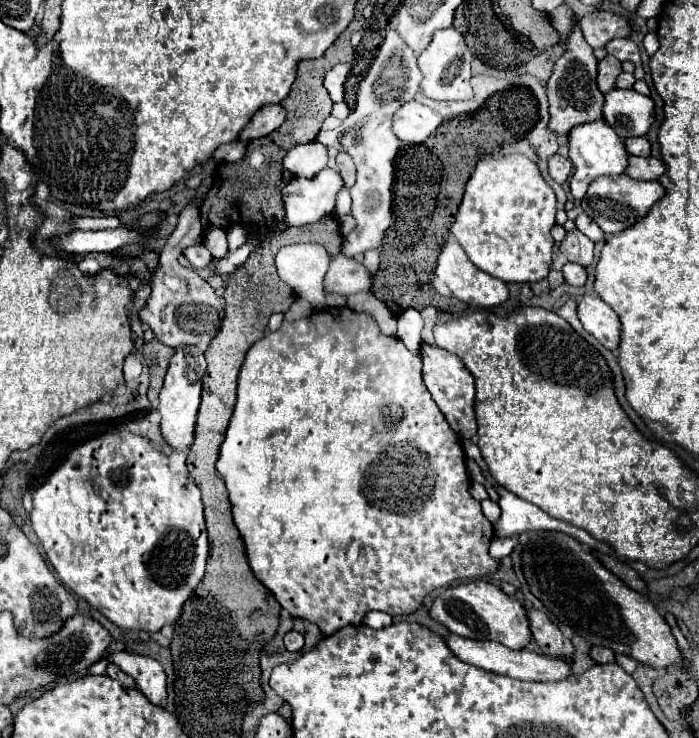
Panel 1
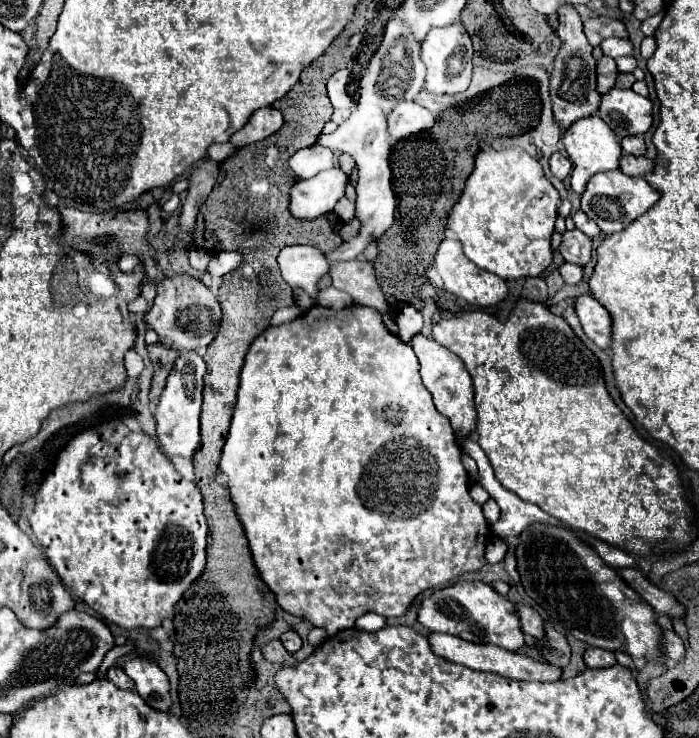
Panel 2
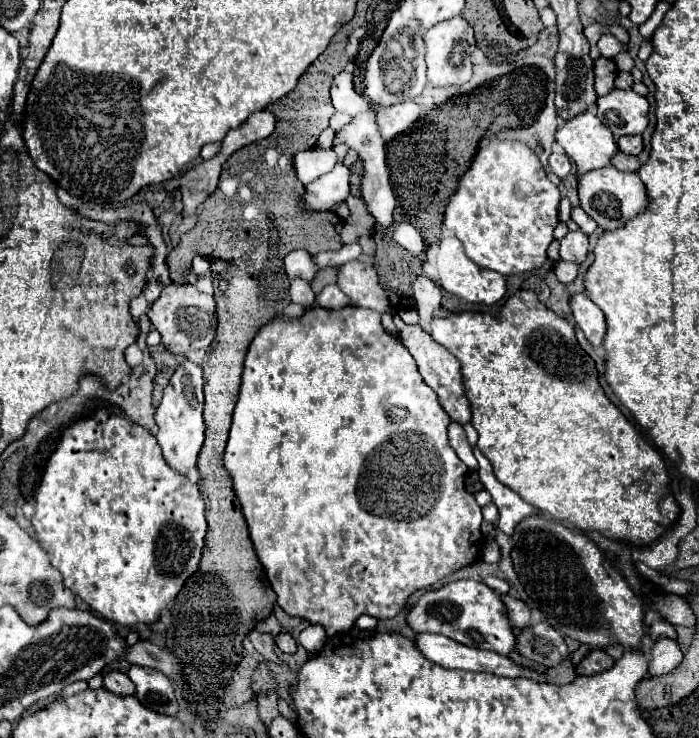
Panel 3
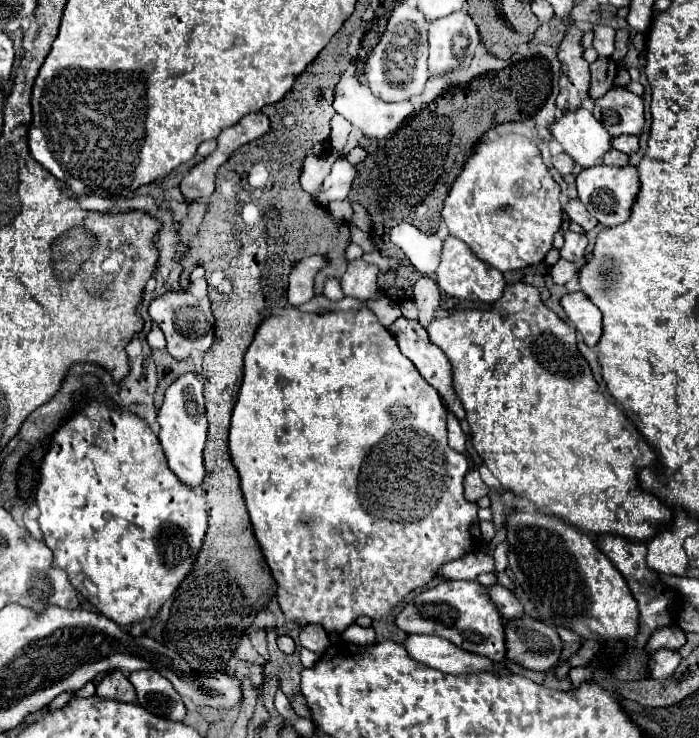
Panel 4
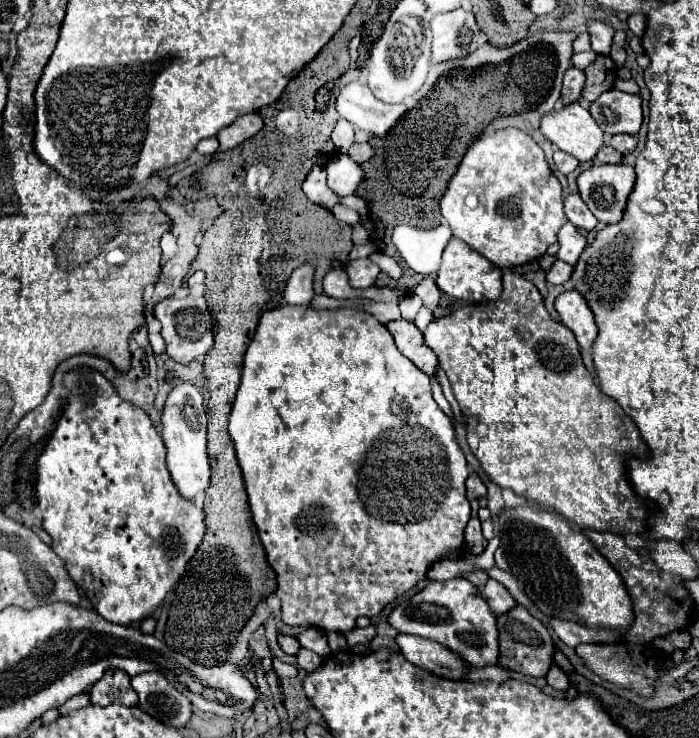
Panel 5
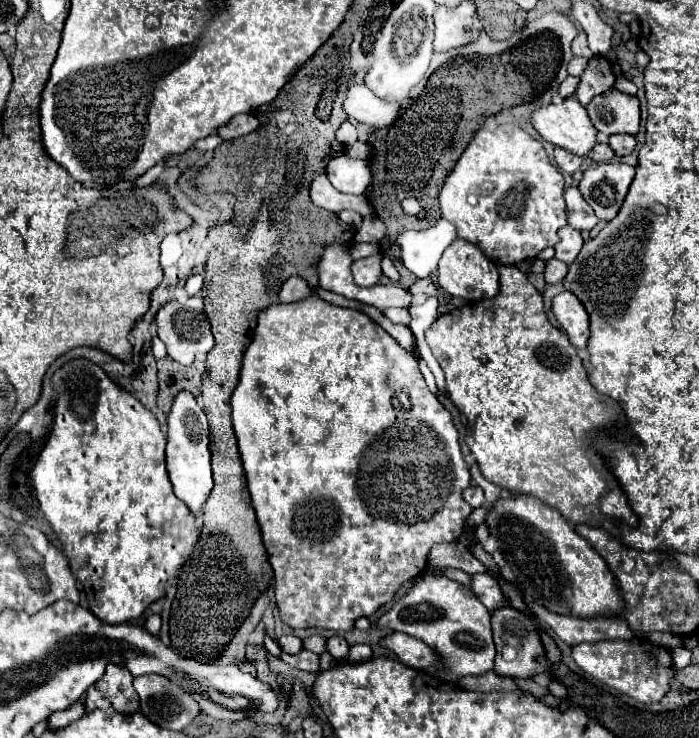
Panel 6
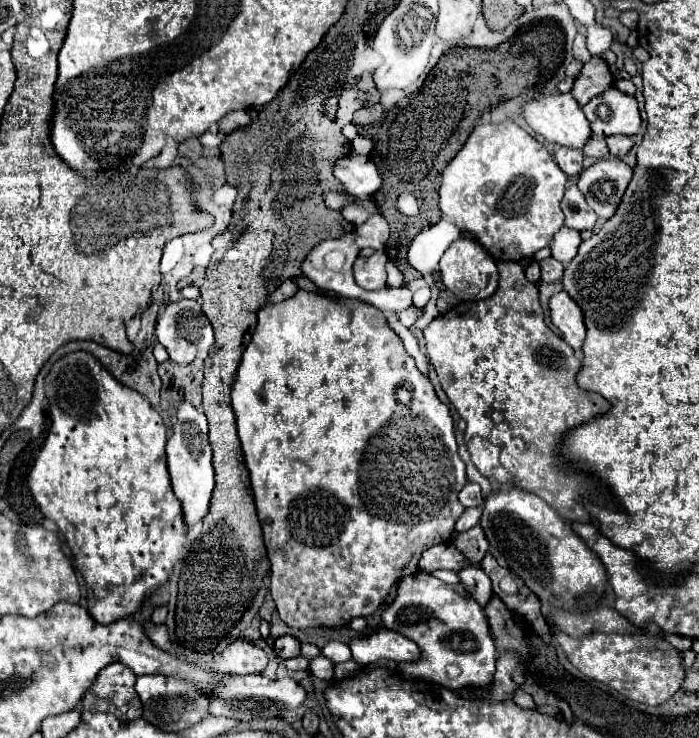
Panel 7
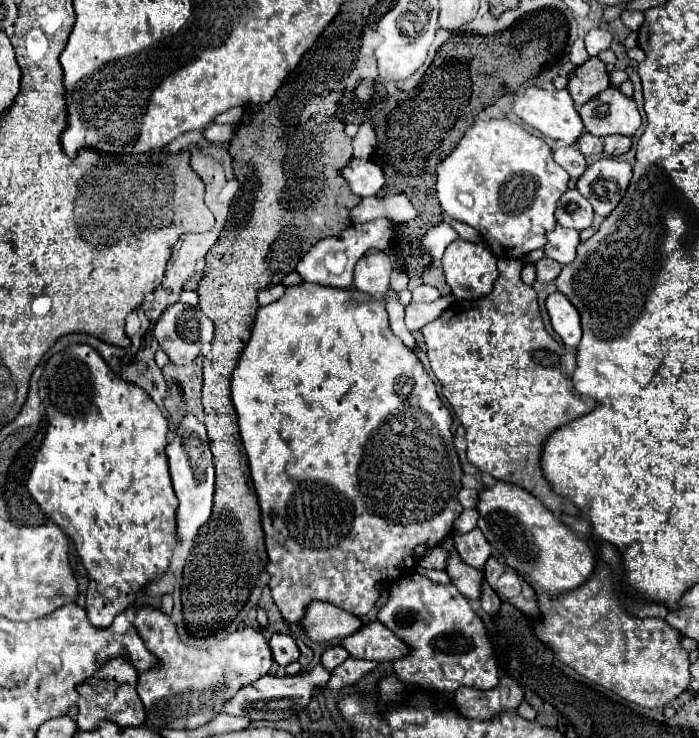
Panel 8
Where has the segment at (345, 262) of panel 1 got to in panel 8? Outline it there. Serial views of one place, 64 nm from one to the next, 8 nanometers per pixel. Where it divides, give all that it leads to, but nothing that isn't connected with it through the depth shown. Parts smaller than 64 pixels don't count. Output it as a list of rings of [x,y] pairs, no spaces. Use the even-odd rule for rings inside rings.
[[[382,252],[364,254],[354,268],[354,286],[366,294],[382,296],[388,290],[392,264]]]

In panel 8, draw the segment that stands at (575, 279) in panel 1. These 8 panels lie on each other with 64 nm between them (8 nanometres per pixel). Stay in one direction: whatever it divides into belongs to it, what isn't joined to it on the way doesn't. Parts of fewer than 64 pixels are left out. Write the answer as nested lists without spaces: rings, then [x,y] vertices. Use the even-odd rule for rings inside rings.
[[[542,258],[542,260],[538,260],[536,264],[536,280],[538,282],[550,282],[550,280],[554,280],[558,274],[560,274],[560,266],[556,266],[556,262],[554,260],[546,260],[546,258]]]

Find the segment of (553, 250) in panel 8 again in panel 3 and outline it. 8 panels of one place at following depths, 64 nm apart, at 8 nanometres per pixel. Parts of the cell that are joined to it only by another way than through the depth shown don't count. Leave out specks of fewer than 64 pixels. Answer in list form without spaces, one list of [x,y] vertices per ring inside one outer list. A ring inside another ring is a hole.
[[[568,232],[560,242],[560,258],[582,264],[588,256],[588,236],[584,232]]]

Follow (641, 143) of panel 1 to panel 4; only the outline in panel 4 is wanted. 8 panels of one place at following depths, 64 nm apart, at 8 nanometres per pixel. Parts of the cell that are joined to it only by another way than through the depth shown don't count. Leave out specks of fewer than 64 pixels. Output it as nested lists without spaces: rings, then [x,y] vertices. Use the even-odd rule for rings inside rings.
[[[616,136],[612,138],[612,148],[630,156],[638,150],[638,136]]]

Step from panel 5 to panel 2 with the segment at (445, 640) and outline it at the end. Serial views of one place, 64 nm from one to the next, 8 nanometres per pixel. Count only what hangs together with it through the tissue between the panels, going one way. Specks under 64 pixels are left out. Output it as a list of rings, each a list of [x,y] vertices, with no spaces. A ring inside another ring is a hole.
[[[460,580],[424,598],[418,608],[418,622],[430,632],[452,634],[474,644],[494,644],[510,652],[516,652],[524,646],[524,634],[520,630],[514,604],[484,582]]]

